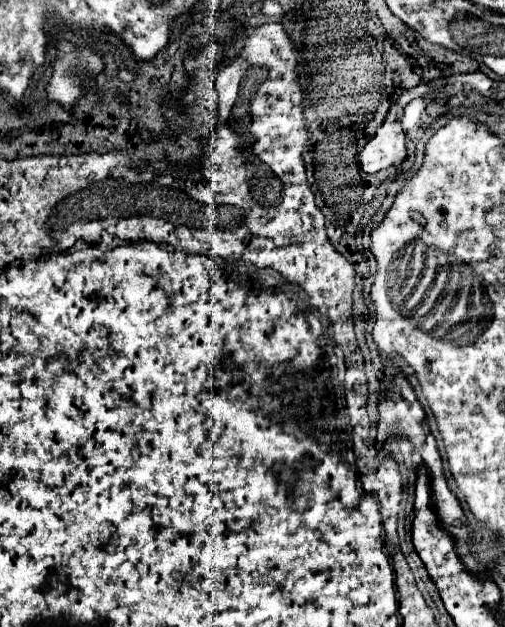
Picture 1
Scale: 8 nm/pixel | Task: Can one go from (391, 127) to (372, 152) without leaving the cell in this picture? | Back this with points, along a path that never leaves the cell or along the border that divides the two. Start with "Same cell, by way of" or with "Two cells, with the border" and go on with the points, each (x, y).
Same cell, by way of (380, 140)

